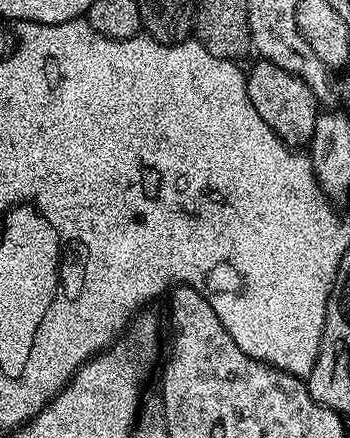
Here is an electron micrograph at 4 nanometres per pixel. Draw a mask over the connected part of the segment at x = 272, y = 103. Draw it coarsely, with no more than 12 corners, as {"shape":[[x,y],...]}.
{"shape":[[264,59],[247,95],[284,145],[308,146],[319,112],[303,79]]}

